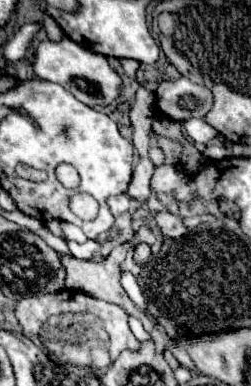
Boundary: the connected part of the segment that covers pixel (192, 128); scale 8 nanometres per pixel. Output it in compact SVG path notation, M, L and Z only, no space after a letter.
M198 118L186 120L184 126L186 126L186 132L188 132L188 136L190 136L192 142L208 144L212 138L218 136L218 132L216 132L212 126L208 126L204 120L198 120Z

